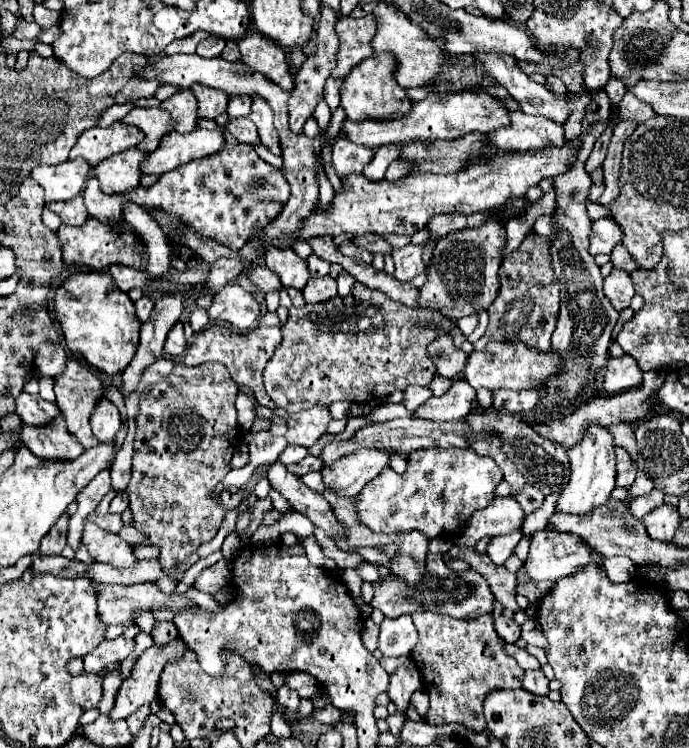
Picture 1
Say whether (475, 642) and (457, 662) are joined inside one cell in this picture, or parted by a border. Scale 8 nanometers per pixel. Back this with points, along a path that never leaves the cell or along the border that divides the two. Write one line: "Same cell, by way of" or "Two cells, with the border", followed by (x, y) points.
Same cell, by way of (463, 650)

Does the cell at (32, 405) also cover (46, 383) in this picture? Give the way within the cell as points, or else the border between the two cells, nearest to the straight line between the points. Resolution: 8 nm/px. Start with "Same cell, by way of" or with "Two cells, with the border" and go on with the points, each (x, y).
Two cells, with the border (38, 395), (41, 395), (41, 398), (43, 398), (43, 400), (48, 400), (49, 402), (56, 403)

